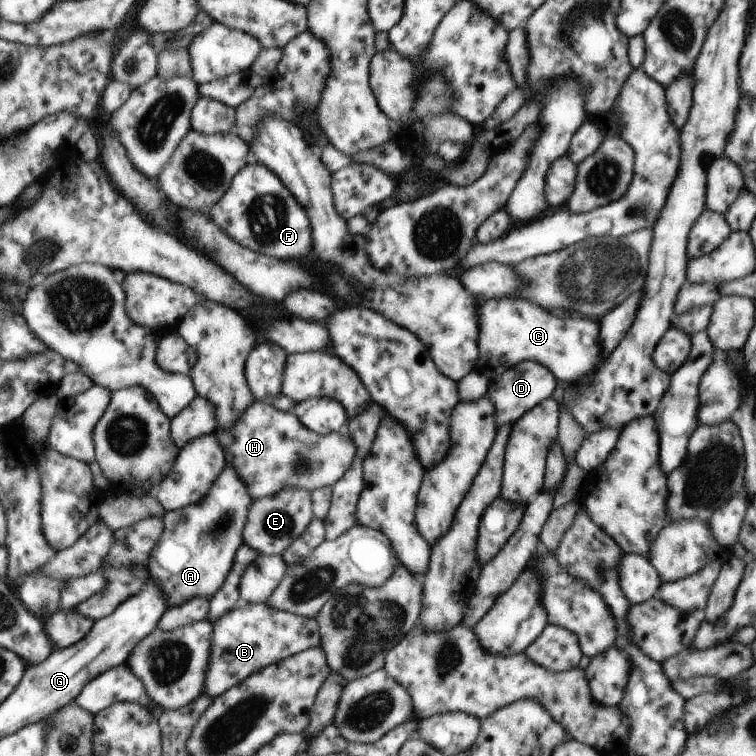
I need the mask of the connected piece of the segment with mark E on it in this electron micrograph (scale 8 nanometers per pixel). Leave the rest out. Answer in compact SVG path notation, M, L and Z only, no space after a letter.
M300 487L282 489L275 495L253 499L243 528L243 542L256 549L260 555L282 556L285 548L312 522L312 503L311 492Z

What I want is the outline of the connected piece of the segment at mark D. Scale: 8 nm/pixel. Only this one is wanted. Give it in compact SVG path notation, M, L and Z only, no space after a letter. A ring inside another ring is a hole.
M524 362L524 364L516 364L514 368L506 370L500 376L500 384L496 382L492 390L487 393L487 396L493 401L493 408L495 409L495 420L497 428L504 425L515 423L526 411L533 409L538 402L546 400L548 396L552 396L554 388L556 388L556 378L552 376L552 372L536 362Z

